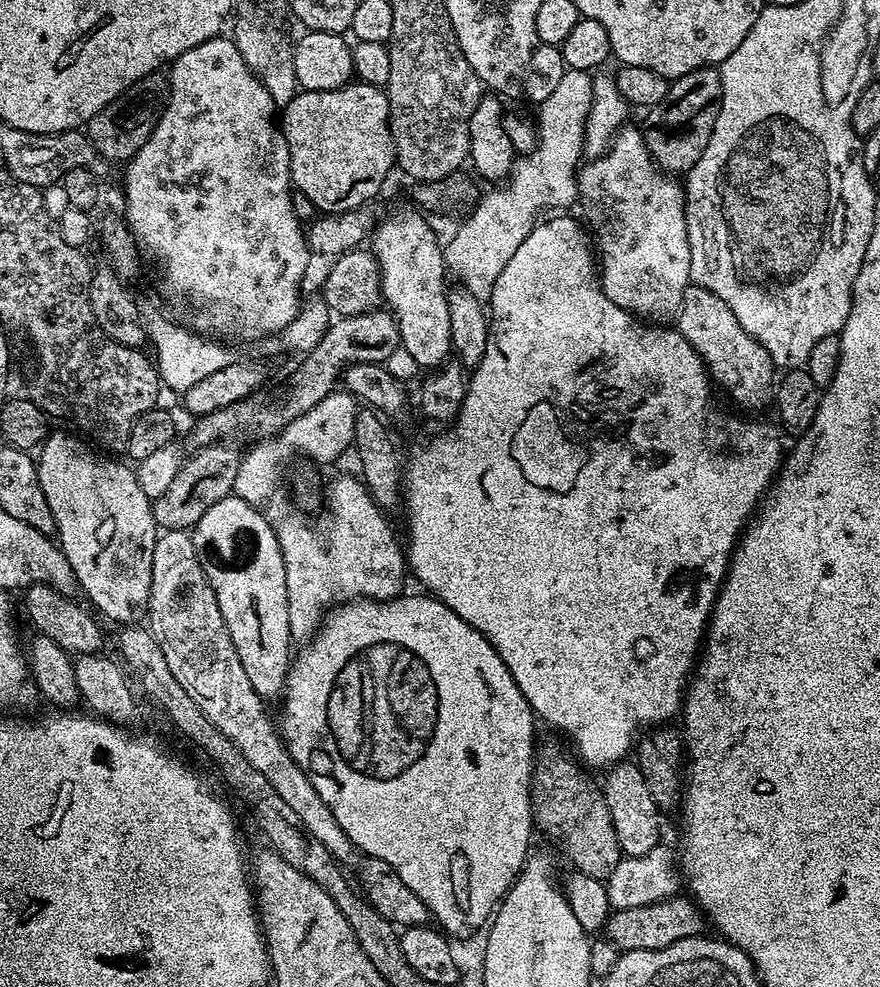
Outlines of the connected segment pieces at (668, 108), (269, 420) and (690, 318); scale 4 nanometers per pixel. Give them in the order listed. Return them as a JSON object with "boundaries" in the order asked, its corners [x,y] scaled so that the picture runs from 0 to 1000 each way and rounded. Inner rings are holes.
{"boundaries":[[[[806,67],[784,71],[759,86],[759,94],[752,103],[731,114],[732,147],[741,163],[760,176],[780,176],[798,160],[798,152],[811,136],[811,124],[816,124],[816,111],[820,103],[820,79],[817,68]]],[[[428,314],[416,318],[388,320],[378,323],[369,340],[344,362],[332,386],[323,393],[323,401],[300,401],[272,405],[252,415],[222,422],[218,434],[219,451],[232,454],[235,450],[251,448],[300,448],[315,438],[322,439],[330,428],[349,422],[353,415],[363,414],[366,406],[374,404],[384,393],[392,373],[400,369],[436,369],[443,359],[455,352],[455,338],[444,316]]],[[[790,286],[783,287],[777,296],[775,310],[770,317],[770,334],[789,351],[789,355],[800,364],[801,374],[808,388],[818,393],[841,413],[851,413],[851,418],[859,419],[863,413],[878,408],[880,390],[884,385],[884,377],[880,372],[875,359],[860,344],[852,342],[843,330],[839,330],[839,322],[834,322],[834,314],[816,302],[807,294]]]]}

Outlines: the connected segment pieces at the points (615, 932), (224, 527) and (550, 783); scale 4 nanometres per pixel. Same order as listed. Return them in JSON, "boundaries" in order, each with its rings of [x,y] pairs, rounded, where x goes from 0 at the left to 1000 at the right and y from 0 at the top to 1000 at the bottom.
{"boundaries":[[[[769,906],[739,918],[716,918],[716,922],[699,921],[691,930],[689,951],[705,965],[752,963],[757,958],[766,958],[766,954],[797,947],[801,943],[800,936],[802,940],[802,929],[794,915],[781,907]]],[[[265,501],[252,505],[252,509],[243,509],[243,513],[239,513],[239,517],[234,517],[234,521],[230,521],[230,525],[225,525],[225,529],[216,537],[216,542],[220,549],[220,557],[227,566],[230,578],[248,606],[248,618],[252,618],[252,630],[257,630],[257,638],[261,638],[261,650],[266,650],[266,659],[270,659],[270,671],[275,671],[276,677],[280,678],[280,687],[284,687],[284,695],[289,695],[291,702],[300,706],[301,710],[309,711],[313,705],[315,708],[322,702],[323,689],[327,685],[330,676],[330,660],[327,661],[327,656],[333,656],[334,649],[330,642],[327,615],[325,614],[325,573],[320,569],[320,557],[316,553],[310,528],[305,528],[295,519],[299,518],[292,512],[280,509]]],[[[613,751],[607,762],[607,770],[613,780],[605,783],[605,833],[610,840],[614,839],[623,847],[636,851],[636,859],[645,866],[649,878],[661,886],[670,886],[670,890],[690,893],[693,886],[698,886],[698,877],[707,869],[702,857],[702,845],[698,845],[698,829],[693,829],[693,821],[686,812],[686,803],[670,787],[664,786],[665,779],[660,771],[644,757],[635,754],[638,751]]]]}

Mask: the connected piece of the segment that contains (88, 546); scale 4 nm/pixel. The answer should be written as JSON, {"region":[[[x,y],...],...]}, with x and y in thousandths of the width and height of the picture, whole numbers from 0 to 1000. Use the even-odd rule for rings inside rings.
{"region":[[[60,437],[44,451],[45,462],[41,466],[41,483],[48,492],[48,501],[52,501],[57,521],[64,530],[63,542],[68,543],[66,553],[84,578],[90,599],[95,599],[109,611],[108,619],[115,625],[141,628],[136,630],[153,629],[150,627],[167,617],[170,602],[173,566],[180,542],[173,508],[166,505],[166,501],[161,501],[161,492],[157,492],[153,473],[144,474],[132,467],[135,465],[124,464],[122,461],[108,462],[94,450],[97,447],[90,441],[77,438]]]}

